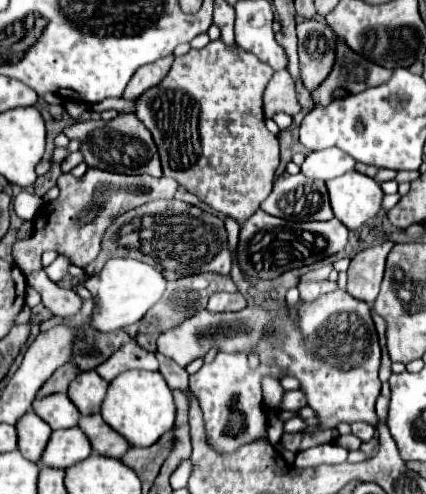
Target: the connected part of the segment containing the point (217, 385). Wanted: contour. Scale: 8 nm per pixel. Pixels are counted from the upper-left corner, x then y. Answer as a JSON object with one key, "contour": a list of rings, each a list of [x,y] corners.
{"contour":[[[219,352],[211,364],[201,366],[199,372],[189,376],[189,386],[193,394],[199,398],[203,408],[209,444],[215,450],[233,452],[237,446],[267,436],[267,424],[263,416],[263,396],[261,396],[261,378],[265,374],[279,376],[279,370],[263,364],[251,370],[245,354]]]}

